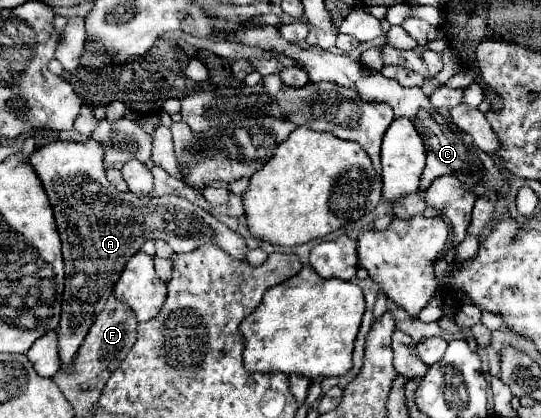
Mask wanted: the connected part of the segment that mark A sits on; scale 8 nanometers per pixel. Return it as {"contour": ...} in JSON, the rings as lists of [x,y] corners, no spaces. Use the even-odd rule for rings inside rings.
{"contour":[[[95,139],[83,143],[55,141],[31,155],[33,167],[41,175],[41,183],[53,205],[63,243],[65,293],[57,329],[63,365],[77,353],[93,319],[113,293],[125,263],[139,251],[145,239],[167,239],[175,253],[189,253],[205,243],[221,247],[235,259],[245,259],[249,253],[245,239],[237,231],[231,231],[207,209],[187,199],[175,195],[135,197],[131,193],[119,193],[106,179],[104,157],[105,147]]]}

